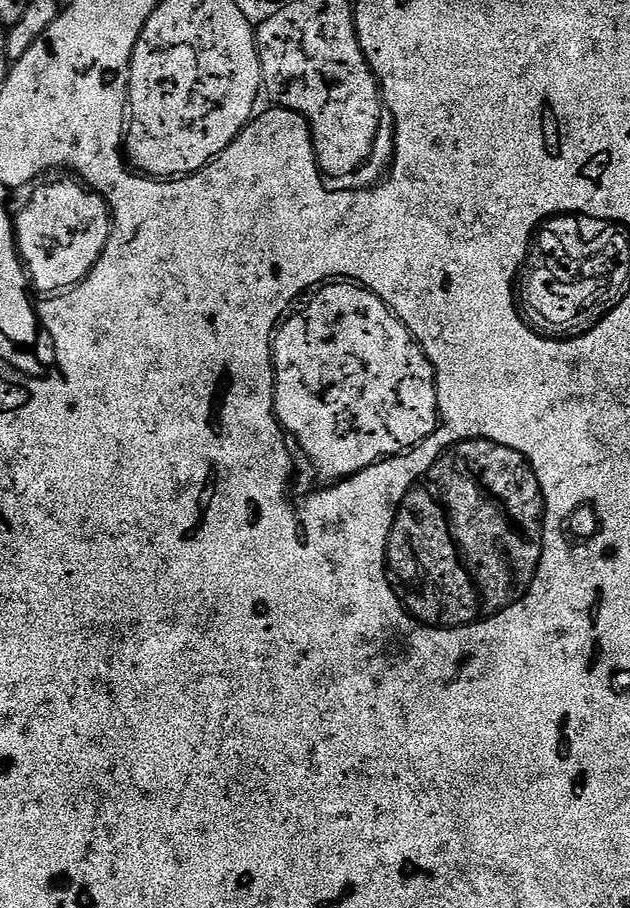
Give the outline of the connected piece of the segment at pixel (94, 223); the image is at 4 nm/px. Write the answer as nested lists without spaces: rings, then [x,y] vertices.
[[[68,178],[72,180],[64,180],[61,184],[44,184],[41,183],[36,193],[28,200],[28,205],[21,210],[20,213],[15,213],[14,216],[14,231],[16,234],[16,251],[19,252],[21,261],[26,269],[26,275],[30,281],[31,287],[36,288],[40,294],[63,294],[73,288],[76,285],[81,284],[83,280],[86,279],[90,273],[92,273],[92,268],[98,262],[100,255],[104,253],[104,248],[108,244],[108,239],[112,236],[112,221],[110,219],[110,204],[107,199],[103,196],[99,196],[96,192],[91,190],[84,190],[84,193],[80,196],[80,188],[82,189],[82,184],[79,179]]]

